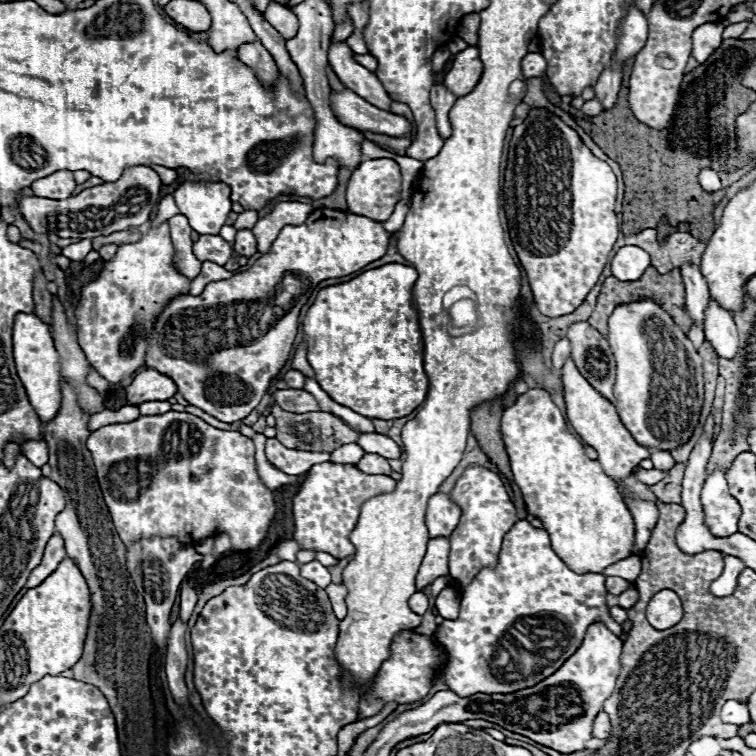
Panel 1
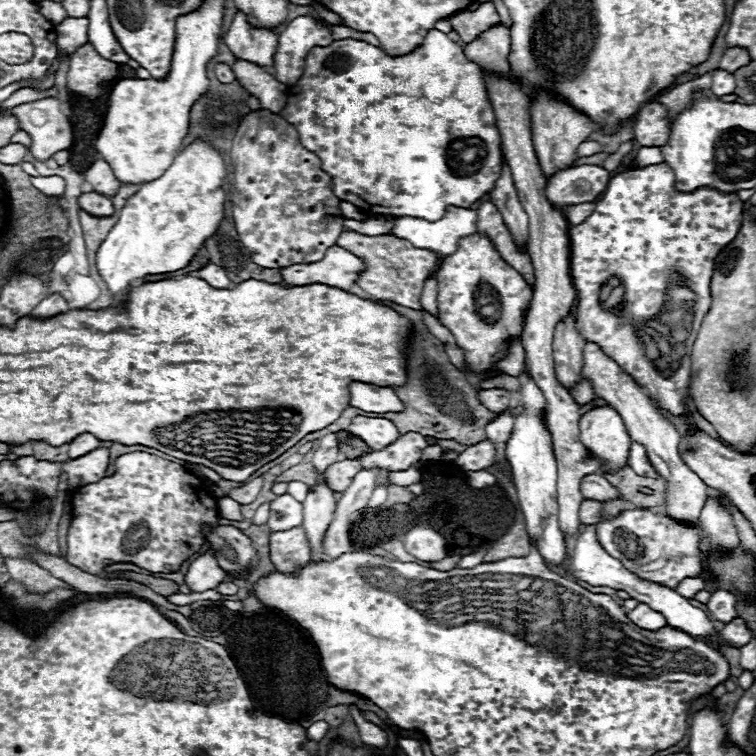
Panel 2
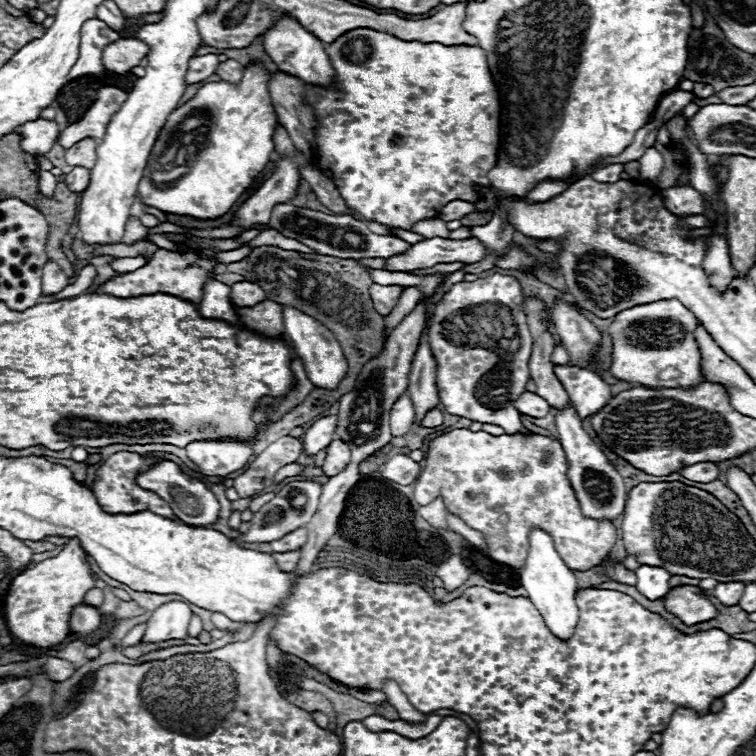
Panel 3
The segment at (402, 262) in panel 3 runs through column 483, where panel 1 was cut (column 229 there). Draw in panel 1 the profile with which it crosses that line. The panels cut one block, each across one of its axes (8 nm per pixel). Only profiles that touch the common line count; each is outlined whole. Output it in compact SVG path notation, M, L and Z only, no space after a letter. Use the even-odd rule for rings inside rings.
M206 234L206 236L200 236L198 242L194 242L194 254L202 262L208 260L208 262L216 262L224 266L232 256L232 246L218 234L216 236Z

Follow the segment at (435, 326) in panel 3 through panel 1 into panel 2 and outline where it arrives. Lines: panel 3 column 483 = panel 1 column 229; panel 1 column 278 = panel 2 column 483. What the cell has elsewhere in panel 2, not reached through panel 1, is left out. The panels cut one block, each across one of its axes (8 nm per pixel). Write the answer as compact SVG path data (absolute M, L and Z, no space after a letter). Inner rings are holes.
M476 232L460 238L458 250L444 258L438 272L440 324L454 334L456 344L464 350L466 368L472 372L488 372L506 354L508 338L522 334L524 310L530 298L530 286L502 260L486 234Z

